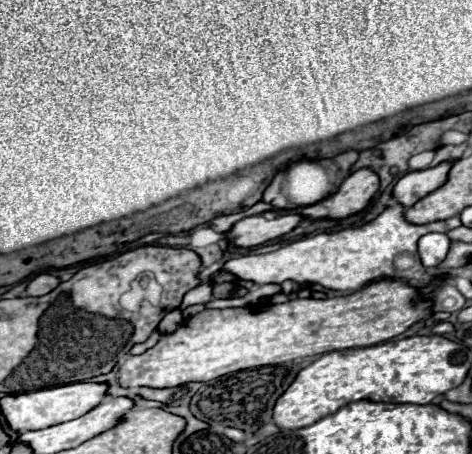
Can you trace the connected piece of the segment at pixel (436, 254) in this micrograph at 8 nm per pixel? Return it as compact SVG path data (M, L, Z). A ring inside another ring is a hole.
M428 233L418 241L418 253L424 267L436 267L442 263L450 249L450 239L446 233Z

